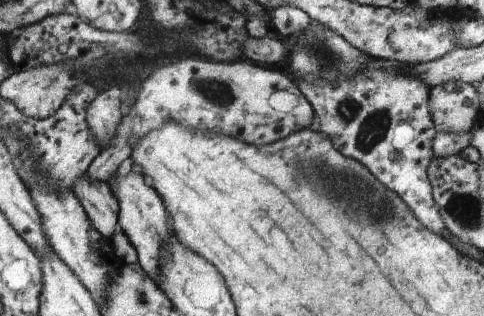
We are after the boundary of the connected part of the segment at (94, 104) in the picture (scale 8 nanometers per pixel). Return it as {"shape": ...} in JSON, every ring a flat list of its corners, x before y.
{"shape":[[118,87,108,88,89,102,86,120,92,132,97,136,103,148,115,135,117,126,122,120,124,112,121,112,121,91]]}

